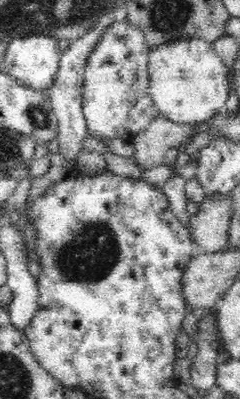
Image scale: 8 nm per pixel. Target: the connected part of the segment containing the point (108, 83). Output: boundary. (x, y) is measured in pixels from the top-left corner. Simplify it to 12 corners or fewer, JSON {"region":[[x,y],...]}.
{"region":[[117,20],[89,58],[88,134],[131,141],[158,115],[142,31]]}

